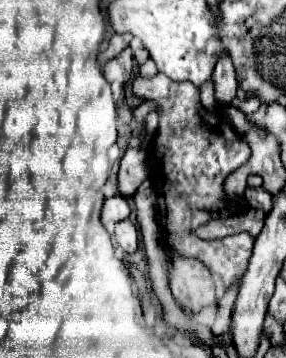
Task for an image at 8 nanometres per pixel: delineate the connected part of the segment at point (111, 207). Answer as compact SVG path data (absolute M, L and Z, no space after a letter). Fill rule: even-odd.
M116 195L104 201L101 212L101 222L108 233L113 235L115 224L117 224L119 220L129 218L129 214L131 214L131 208L129 208L127 200L121 195Z

